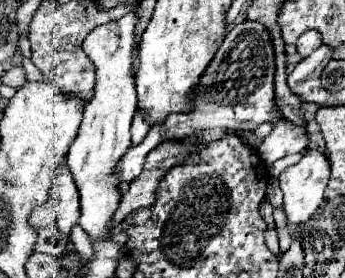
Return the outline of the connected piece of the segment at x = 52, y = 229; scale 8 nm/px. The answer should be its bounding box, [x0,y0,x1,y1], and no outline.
[30,205,68,257]

